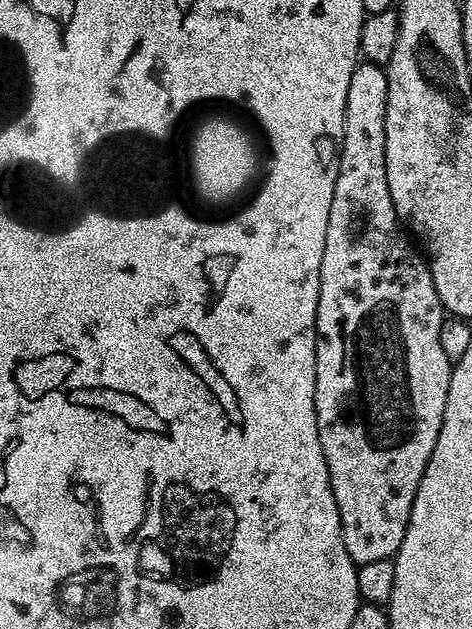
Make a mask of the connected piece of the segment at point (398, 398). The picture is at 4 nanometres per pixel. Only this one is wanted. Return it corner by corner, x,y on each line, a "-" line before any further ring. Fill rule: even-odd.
359,61
358,67
352,72
352,84
348,84
344,136
342,149
338,152
338,175
336,188
332,192
332,212
328,212
328,236
324,244
324,260
320,270
320,296
316,308
316,328
318,329
316,392
314,393
316,424
320,432
320,448
324,448
324,460
328,464
332,492
336,496
336,508
340,512
344,548
348,548
348,556
352,556
354,565
357,567
372,564
372,560
393,559
404,540
404,532
410,523
412,500
416,500
416,488
424,476
424,468
428,468
432,448
436,448
436,436
440,436
442,422
446,419
444,404
448,400
448,384
452,369
450,358
444,356
444,348
440,344
440,332
444,321
440,296
436,296
428,263
420,253
419,247
408,237
403,223
399,222
398,213
392,204
392,192
388,192
388,176
384,164
384,140
386,139
384,120
387,104
388,80
385,69
376,62
-
360,208
368,210
368,218
358,218

